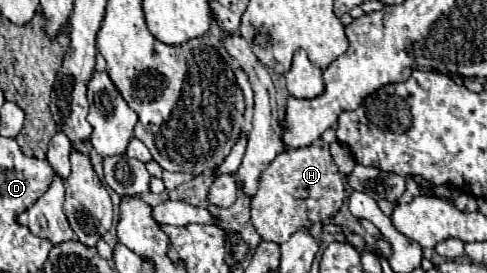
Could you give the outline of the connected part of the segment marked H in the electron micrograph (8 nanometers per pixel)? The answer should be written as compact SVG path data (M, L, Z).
M314 143L310 147L288 149L280 153L266 173L262 173L262 181L254 201L250 201L252 225L264 241L284 243L294 233L294 229L310 227L320 219L318 209L328 209L328 217L334 215L344 201L344 183L338 167L334 165L328 145Z

